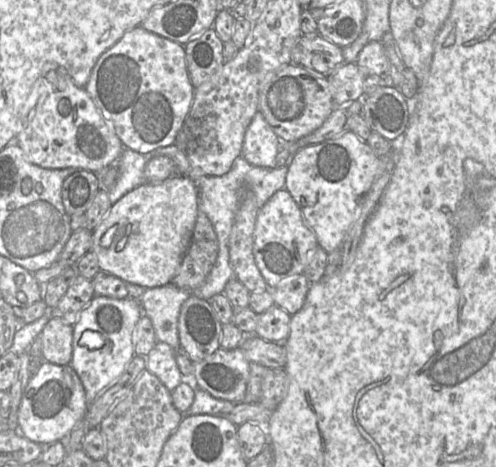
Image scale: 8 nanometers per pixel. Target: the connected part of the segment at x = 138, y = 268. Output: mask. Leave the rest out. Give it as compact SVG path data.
M175 175L160 183L144 182L112 204L102 222L92 231L93 252L101 271L123 282L146 289L172 283L191 244L194 226L199 213L199 191L187 176Z

